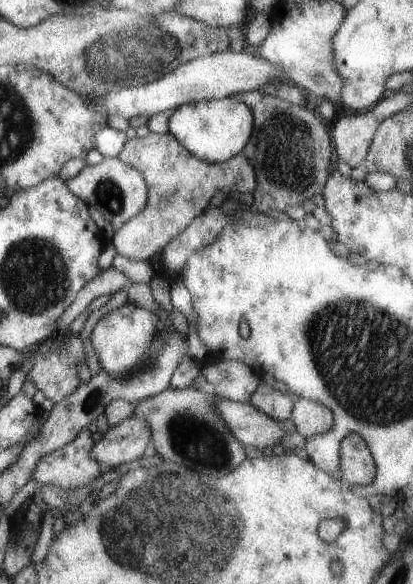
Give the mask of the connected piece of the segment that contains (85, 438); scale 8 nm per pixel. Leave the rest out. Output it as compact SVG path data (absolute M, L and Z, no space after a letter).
M88 427L84 428L71 442L42 457L35 467L31 480L39 485L40 490L43 485L76 489L87 486L93 480L98 479L105 470L101 463L90 455L90 450L94 447L96 438L95 435L90 433Z

